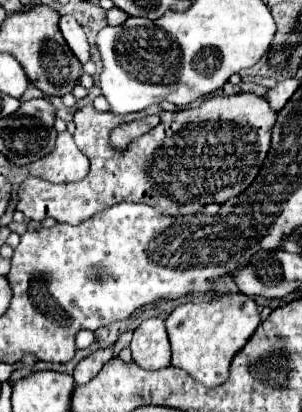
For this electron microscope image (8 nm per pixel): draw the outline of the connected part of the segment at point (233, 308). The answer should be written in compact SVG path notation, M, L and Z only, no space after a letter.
M221 294L211 302L187 302L177 306L165 320L171 340L171 364L189 372L197 382L207 388L219 386L229 378L233 356L247 344L251 334L261 324L257 304L245 294Z

